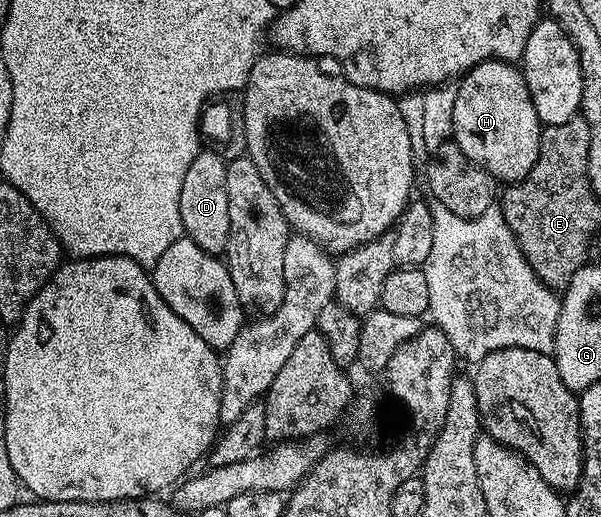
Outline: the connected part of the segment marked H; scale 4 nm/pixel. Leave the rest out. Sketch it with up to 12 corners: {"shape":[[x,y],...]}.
{"shape":[[522,69],[458,79],[453,141],[500,183],[537,164],[543,126]]}

